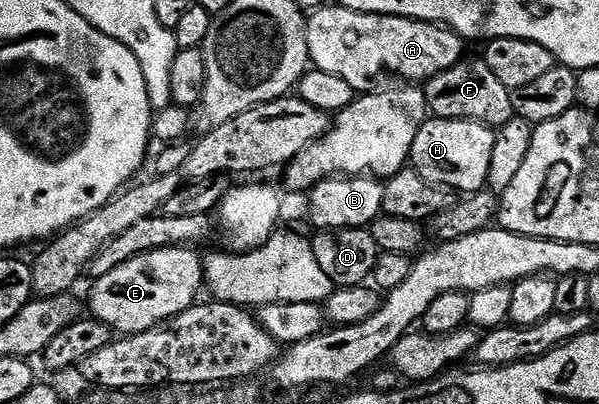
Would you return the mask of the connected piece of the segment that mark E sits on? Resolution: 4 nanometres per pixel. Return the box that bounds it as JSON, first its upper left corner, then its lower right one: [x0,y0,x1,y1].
[90,247,205,336]

